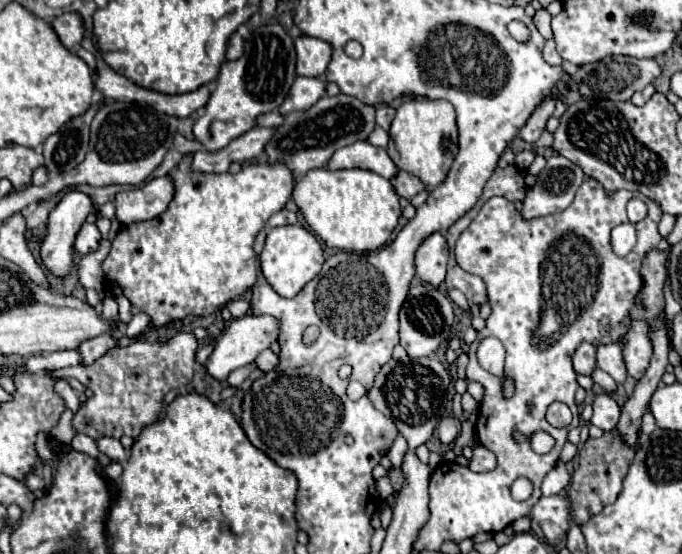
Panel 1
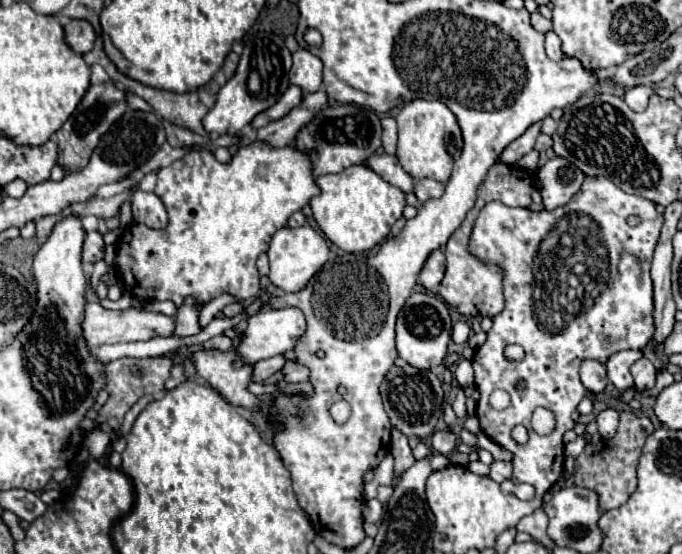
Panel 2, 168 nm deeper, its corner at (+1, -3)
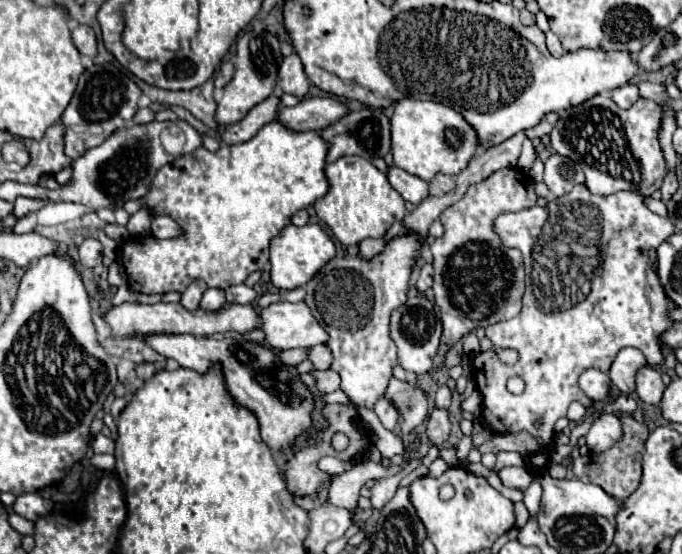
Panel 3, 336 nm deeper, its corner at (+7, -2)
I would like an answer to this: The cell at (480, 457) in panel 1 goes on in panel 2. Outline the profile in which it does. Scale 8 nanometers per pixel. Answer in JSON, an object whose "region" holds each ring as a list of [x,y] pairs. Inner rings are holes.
{"region":[[[495,461],[491,465],[491,479],[497,483],[503,483],[505,479],[511,479],[513,475],[513,463],[505,463],[505,461]]]}

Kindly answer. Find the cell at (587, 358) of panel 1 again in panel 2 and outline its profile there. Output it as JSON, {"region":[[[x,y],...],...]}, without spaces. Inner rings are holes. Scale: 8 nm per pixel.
{"region":[[[583,361],[581,365],[581,383],[593,393],[599,395],[607,387],[607,371],[599,361]]]}

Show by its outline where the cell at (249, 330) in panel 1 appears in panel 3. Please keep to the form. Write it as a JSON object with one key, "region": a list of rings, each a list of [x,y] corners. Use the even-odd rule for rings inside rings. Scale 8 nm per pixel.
{"region":[[[277,302],[261,310],[259,330],[265,334],[265,346],[275,352],[291,348],[309,348],[323,344],[329,336],[315,322],[305,302]]]}

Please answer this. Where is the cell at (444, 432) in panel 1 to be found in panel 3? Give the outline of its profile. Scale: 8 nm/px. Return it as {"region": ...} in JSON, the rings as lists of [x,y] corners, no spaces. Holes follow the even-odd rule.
{"region":[[[441,386],[435,396],[435,406],[441,410],[447,410],[451,406],[451,390],[447,386]]]}

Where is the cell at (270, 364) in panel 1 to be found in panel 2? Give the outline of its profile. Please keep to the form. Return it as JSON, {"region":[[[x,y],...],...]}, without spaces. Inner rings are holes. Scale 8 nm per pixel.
{"region":[[[287,361],[287,365],[283,367],[283,373],[285,373],[287,383],[299,383],[299,381],[309,379],[309,369],[305,365],[299,365],[293,361]]]}

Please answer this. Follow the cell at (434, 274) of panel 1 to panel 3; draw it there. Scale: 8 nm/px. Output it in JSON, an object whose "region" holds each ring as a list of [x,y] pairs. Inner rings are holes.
{"region":[[[423,264],[419,280],[417,280],[417,290],[425,292],[431,286],[433,286],[433,264]]]}

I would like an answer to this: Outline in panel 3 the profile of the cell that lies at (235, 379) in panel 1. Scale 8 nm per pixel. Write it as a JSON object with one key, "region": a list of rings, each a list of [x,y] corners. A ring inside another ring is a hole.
{"region":[[[297,348],[297,350],[283,350],[283,352],[279,352],[279,356],[281,356],[281,362],[289,364],[289,366],[295,366],[295,364],[299,364],[299,362],[303,362],[307,358],[305,350],[301,350],[301,348]]]}

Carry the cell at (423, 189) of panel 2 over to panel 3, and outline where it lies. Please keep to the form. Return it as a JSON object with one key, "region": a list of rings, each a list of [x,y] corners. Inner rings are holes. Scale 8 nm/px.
{"region":[[[437,174],[431,182],[429,182],[429,196],[443,196],[447,192],[451,192],[455,188],[455,182],[451,176],[445,174]]]}

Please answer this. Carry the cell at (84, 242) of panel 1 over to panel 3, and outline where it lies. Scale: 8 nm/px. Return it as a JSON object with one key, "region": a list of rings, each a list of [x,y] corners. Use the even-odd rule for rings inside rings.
{"region":[[[85,238],[83,244],[79,246],[79,260],[87,268],[97,268],[101,264],[101,254],[103,246],[97,238]]]}

